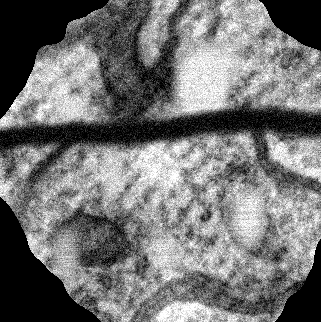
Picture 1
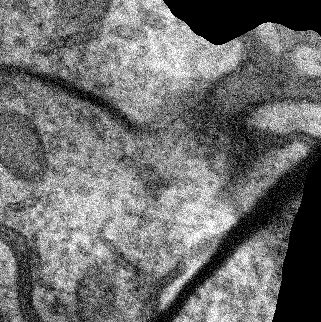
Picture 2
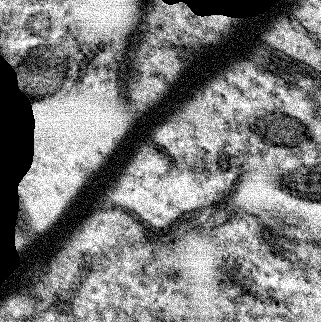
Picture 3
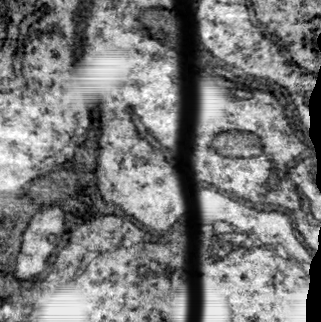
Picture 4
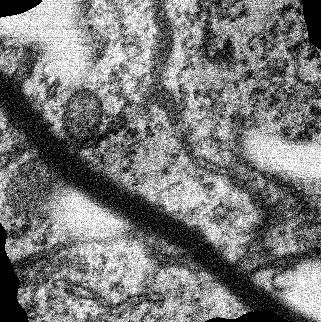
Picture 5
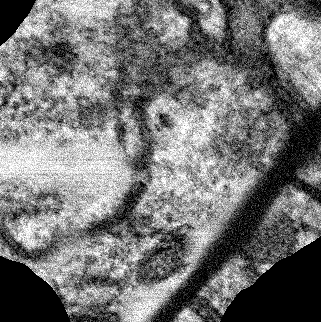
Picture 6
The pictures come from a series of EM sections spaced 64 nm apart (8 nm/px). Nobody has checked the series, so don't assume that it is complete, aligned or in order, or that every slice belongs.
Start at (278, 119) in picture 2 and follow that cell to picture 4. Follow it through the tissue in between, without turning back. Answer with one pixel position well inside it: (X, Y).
(43, 233)

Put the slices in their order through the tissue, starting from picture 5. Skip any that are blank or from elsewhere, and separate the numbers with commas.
5, 6, 2, 1, 3, 4

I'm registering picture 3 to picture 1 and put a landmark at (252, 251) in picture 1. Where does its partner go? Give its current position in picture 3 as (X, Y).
(282, 114)

